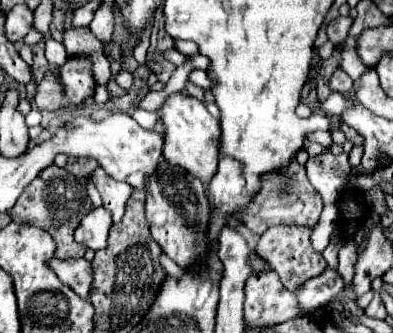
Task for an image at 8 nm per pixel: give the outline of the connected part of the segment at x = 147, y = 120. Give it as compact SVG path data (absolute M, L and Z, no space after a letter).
M137 108L132 118L134 118L142 128L150 128L150 130L152 130L152 128L154 128L154 124L156 124L156 120L158 120L158 114L157 112Z

